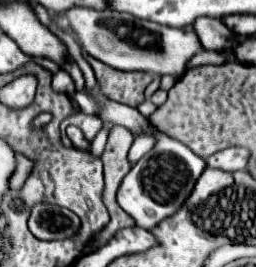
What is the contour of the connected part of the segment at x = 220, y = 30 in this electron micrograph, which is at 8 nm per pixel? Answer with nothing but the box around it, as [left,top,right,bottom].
[193,18,237,52]

